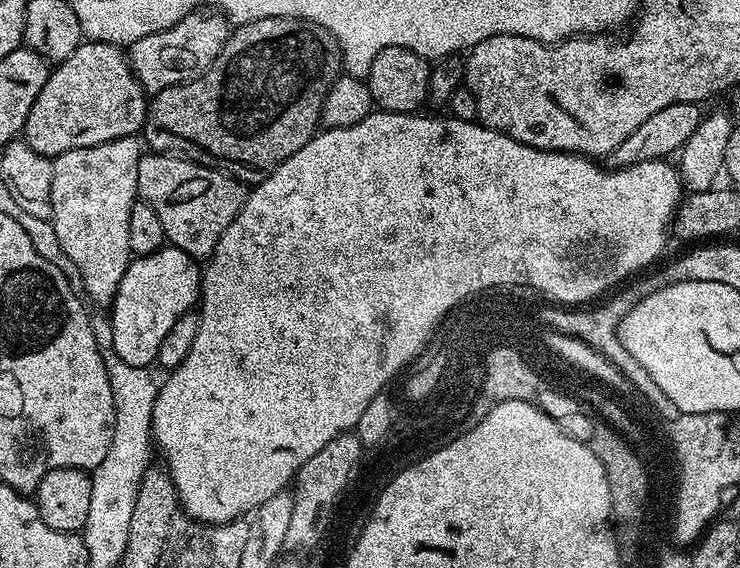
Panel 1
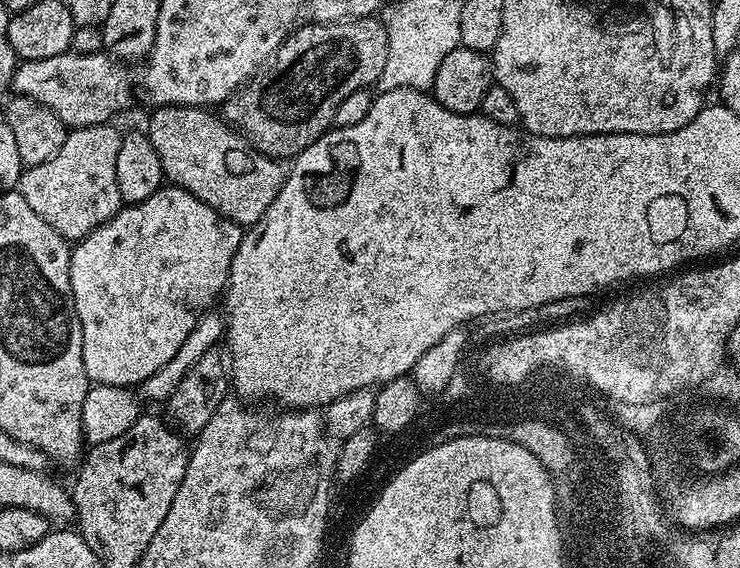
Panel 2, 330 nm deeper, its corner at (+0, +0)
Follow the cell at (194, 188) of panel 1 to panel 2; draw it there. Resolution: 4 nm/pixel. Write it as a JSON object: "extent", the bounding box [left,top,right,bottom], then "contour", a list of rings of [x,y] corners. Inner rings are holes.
{"extent":[146,104,286,226],"contour":[[[165,104],[153,112],[156,113],[148,120],[146,134],[154,150],[158,150],[165,181],[169,185],[194,194],[194,198],[206,202],[206,206],[210,206],[227,220],[233,220],[235,224],[241,226],[257,224],[262,214],[270,210],[270,202],[278,198],[278,190],[282,190],[286,175],[285,165],[259,152],[253,144],[246,142],[246,138],[242,138],[231,124],[225,122],[219,115],[211,116],[208,113],[211,111],[203,107],[188,108],[185,104]]]}

